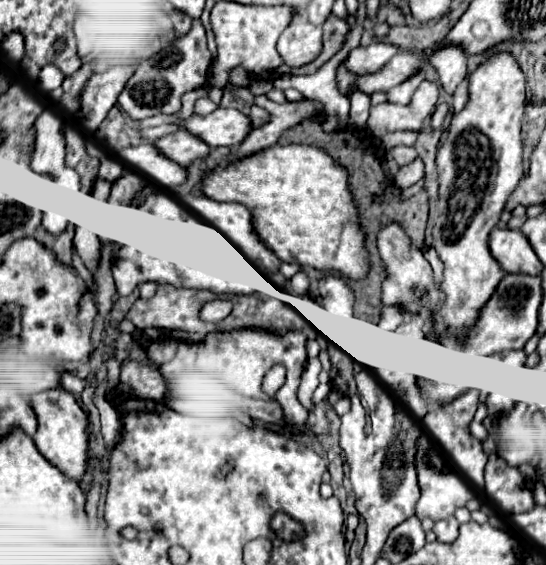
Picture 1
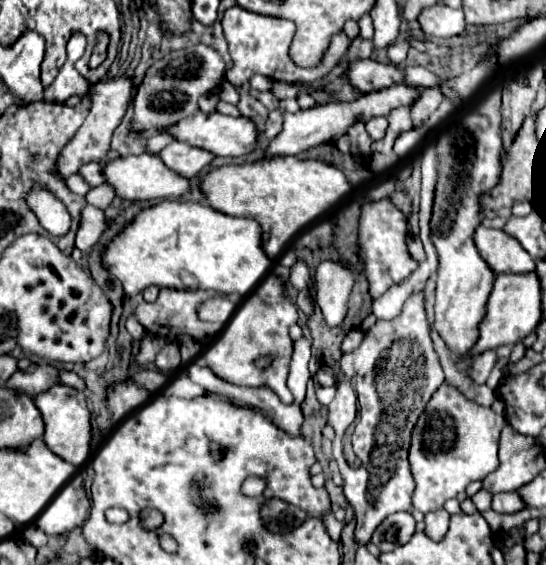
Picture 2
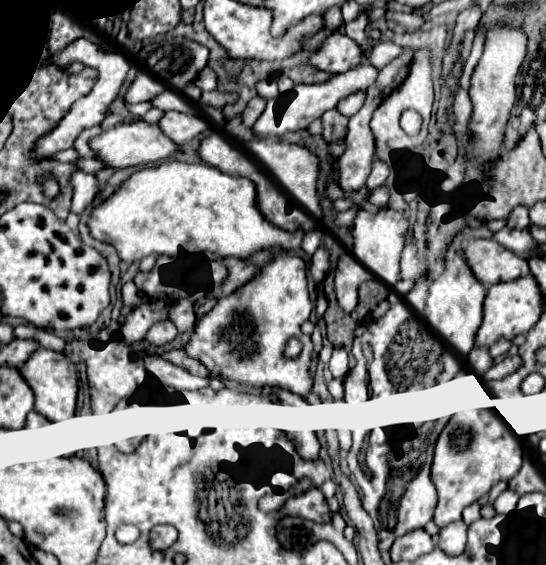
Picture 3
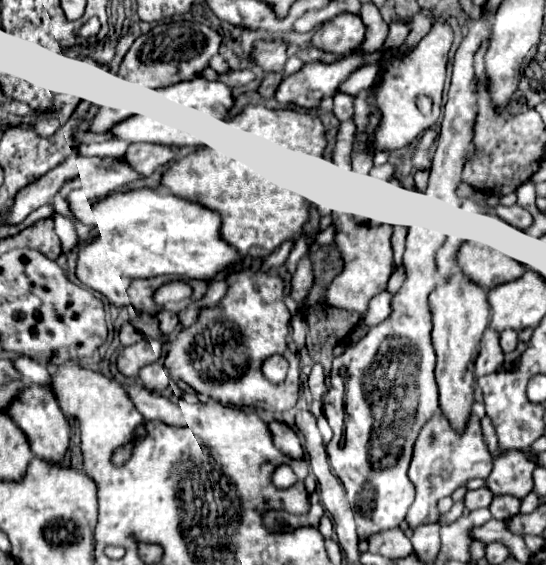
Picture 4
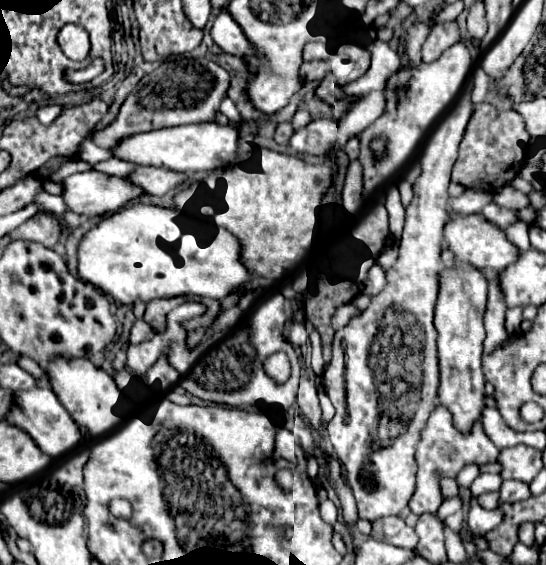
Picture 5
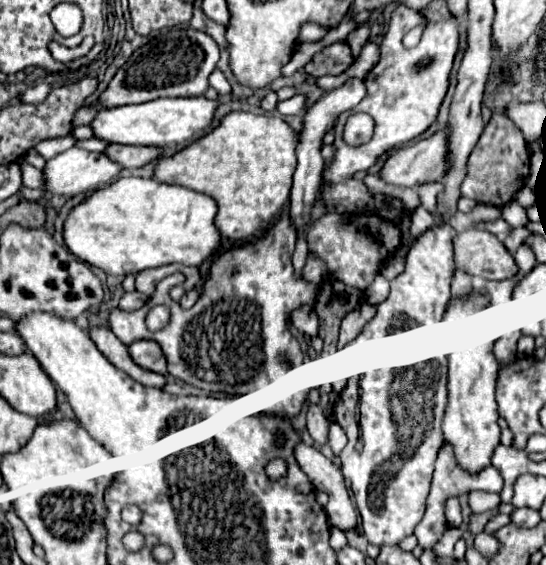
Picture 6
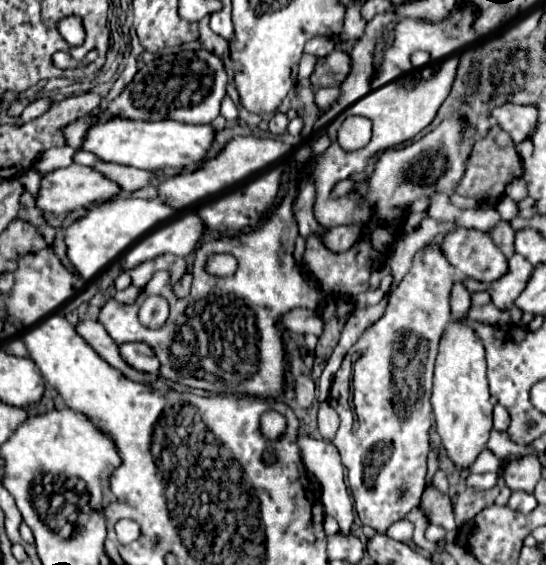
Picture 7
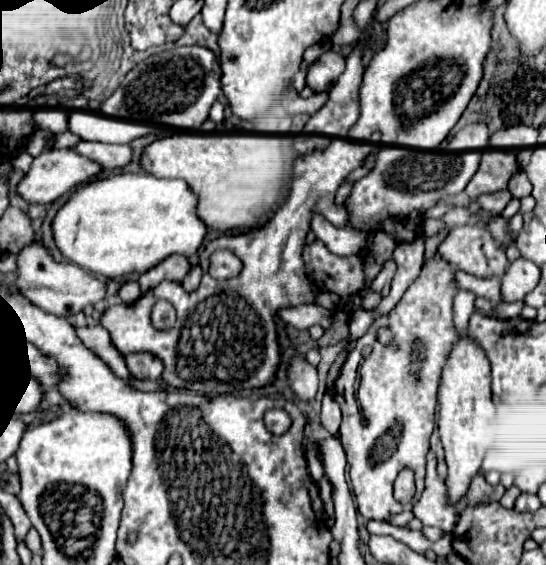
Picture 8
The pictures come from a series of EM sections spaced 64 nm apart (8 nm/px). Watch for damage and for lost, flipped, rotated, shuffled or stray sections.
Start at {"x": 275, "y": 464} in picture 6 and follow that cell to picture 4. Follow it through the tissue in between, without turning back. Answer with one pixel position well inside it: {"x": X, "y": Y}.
{"x": 285, "y": 440}

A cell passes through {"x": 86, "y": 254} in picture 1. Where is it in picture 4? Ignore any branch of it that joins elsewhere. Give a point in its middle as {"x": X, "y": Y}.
{"x": 66, "y": 230}

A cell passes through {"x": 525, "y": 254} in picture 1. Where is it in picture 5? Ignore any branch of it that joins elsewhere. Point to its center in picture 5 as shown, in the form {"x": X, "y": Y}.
{"x": 475, "y": 242}

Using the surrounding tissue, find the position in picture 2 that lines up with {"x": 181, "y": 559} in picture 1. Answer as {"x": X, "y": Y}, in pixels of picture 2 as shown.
{"x": 173, "y": 548}

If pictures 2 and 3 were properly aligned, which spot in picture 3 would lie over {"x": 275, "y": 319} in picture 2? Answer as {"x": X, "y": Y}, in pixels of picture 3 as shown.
{"x": 291, "y": 313}

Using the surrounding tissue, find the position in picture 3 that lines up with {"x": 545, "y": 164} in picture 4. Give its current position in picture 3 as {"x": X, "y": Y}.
{"x": 537, "y": 185}

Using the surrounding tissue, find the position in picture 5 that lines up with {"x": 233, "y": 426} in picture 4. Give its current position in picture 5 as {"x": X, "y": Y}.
{"x": 235, "y": 429}

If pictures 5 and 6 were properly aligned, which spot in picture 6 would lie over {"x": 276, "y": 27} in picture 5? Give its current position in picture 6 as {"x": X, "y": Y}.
{"x": 267, "y": 3}

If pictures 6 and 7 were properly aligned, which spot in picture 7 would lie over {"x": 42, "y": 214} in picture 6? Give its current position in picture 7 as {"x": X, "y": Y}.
{"x": 49, "y": 229}

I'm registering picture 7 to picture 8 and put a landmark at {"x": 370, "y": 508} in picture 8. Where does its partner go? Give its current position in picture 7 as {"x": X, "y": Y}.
{"x": 368, "y": 512}

